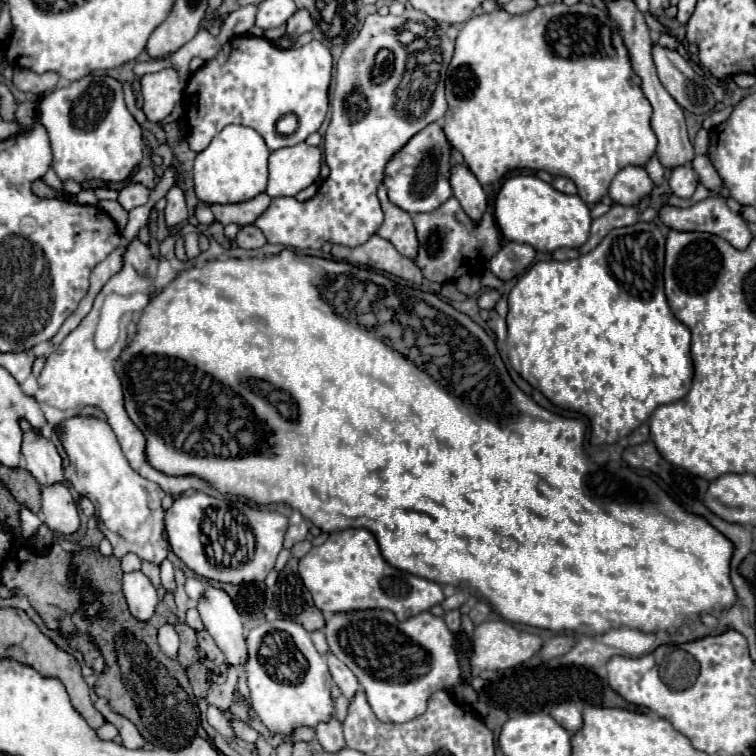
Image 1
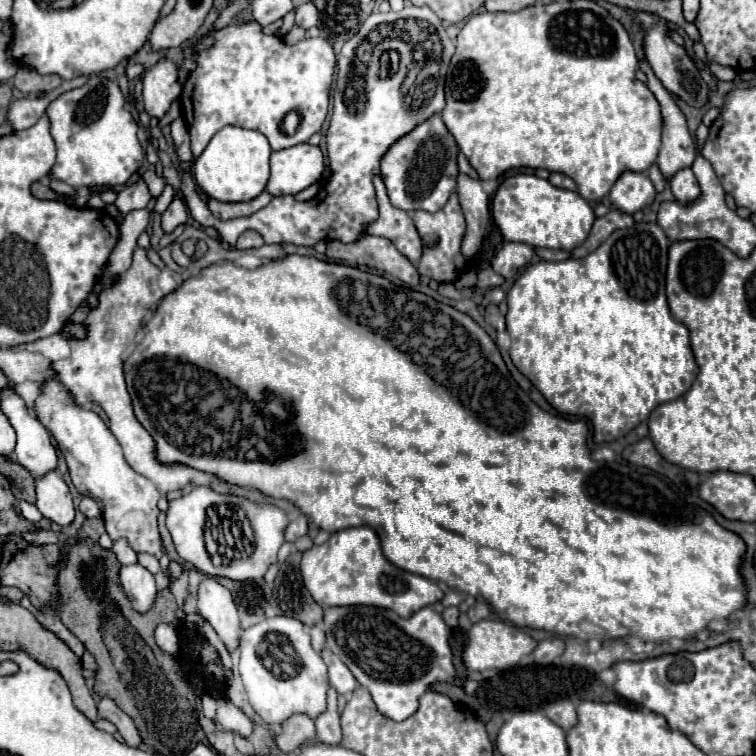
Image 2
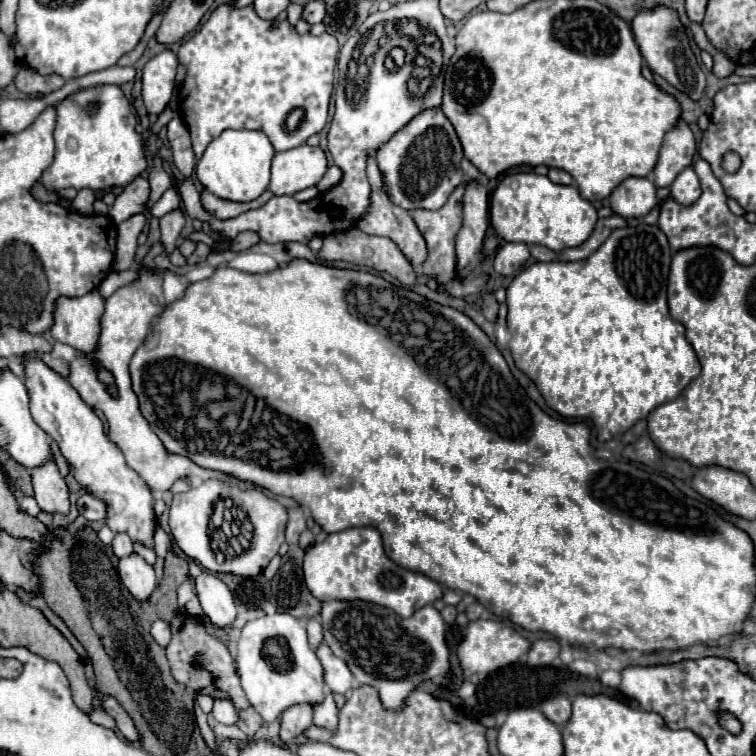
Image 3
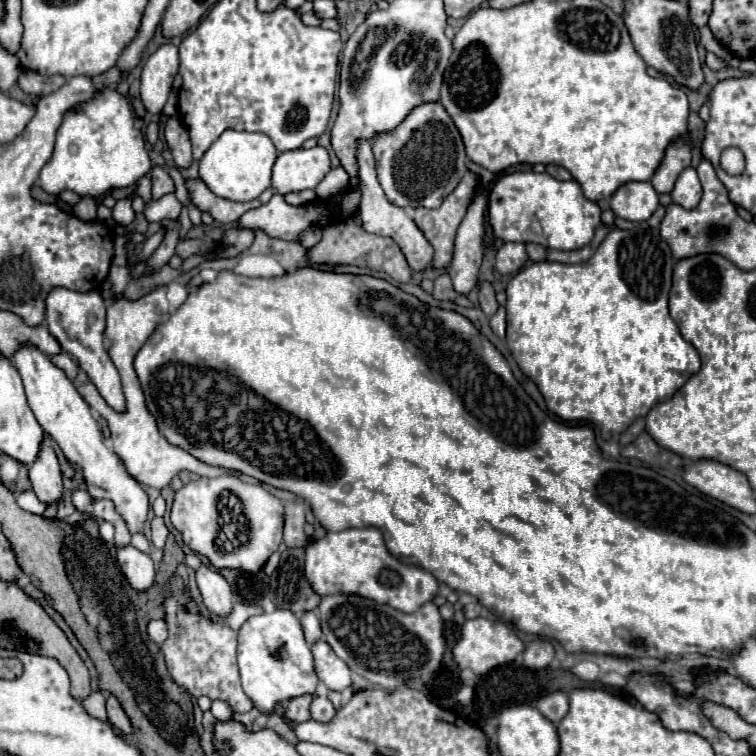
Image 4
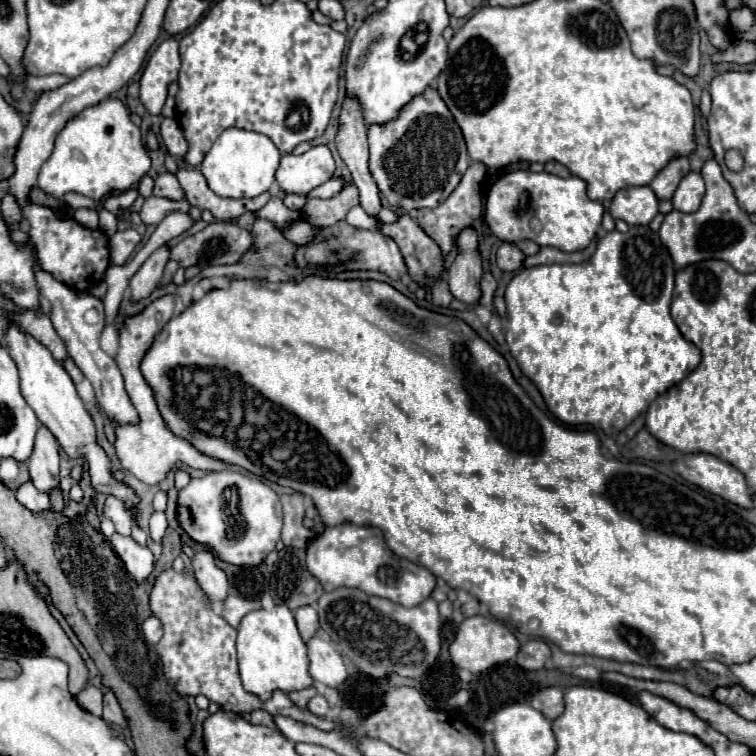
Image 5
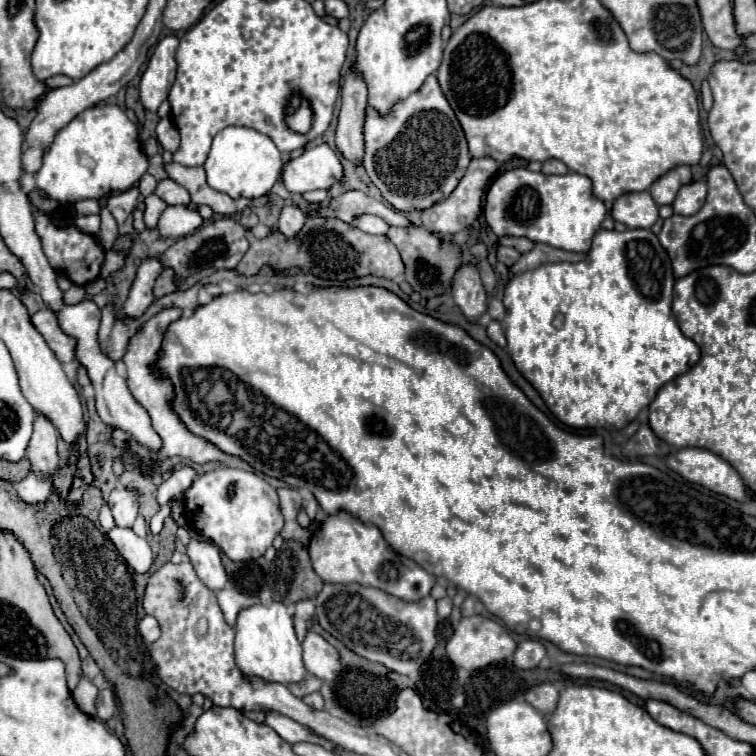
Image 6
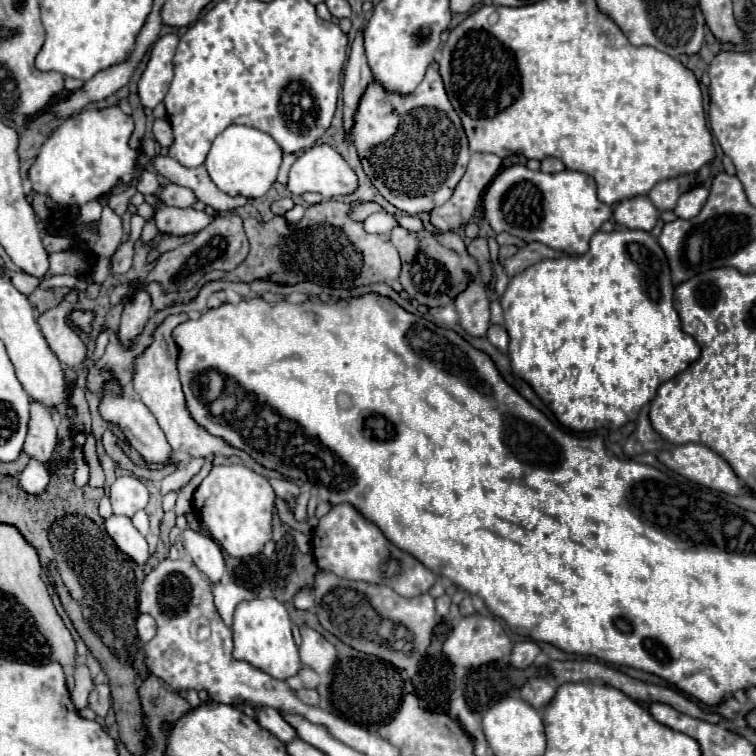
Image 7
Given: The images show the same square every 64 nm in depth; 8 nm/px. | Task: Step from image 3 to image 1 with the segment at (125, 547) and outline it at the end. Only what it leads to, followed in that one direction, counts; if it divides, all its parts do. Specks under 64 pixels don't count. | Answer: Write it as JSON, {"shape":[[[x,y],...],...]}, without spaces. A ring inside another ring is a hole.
{"shape":[[[132,552],[124,554],[124,556],[120,558],[120,562],[122,562],[122,570],[124,570],[124,572],[132,572],[132,570],[140,570],[140,558],[138,558],[136,554],[132,554]]]}

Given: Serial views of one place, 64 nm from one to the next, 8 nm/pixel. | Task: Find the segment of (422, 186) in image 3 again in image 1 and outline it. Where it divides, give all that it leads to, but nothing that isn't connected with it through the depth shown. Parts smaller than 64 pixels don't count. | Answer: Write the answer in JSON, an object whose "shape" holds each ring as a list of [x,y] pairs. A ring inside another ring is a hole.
{"shape":[[[432,122],[418,134],[414,134],[386,164],[384,184],[388,188],[390,202],[410,214],[432,212],[440,204],[444,204],[452,196],[450,156],[452,156],[452,144],[448,142],[438,122]]]}

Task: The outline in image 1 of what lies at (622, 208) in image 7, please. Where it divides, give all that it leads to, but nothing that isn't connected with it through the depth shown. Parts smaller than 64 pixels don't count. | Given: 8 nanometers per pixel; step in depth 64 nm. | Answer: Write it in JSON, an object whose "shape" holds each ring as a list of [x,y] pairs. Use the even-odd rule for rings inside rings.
{"shape":[[[626,166],[610,184],[610,198],[622,206],[638,206],[652,192],[654,184],[644,168]]]}

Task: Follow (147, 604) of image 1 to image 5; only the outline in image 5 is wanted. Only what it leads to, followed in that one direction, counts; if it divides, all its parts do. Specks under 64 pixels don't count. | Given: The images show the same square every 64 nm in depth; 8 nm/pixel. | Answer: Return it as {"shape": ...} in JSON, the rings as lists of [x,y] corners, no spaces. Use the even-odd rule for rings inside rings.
{"shape":[[[114,532],[110,540],[116,554],[124,560],[128,574],[134,580],[146,580],[154,568],[154,558],[152,558],[150,548],[138,544],[132,536],[122,536],[118,532]]]}

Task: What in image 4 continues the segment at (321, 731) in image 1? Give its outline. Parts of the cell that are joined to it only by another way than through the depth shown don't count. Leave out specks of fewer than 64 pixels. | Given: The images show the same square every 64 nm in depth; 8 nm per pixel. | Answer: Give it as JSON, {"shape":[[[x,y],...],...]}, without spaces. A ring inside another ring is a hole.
{"shape":[[[314,696],[312,706],[310,706],[310,714],[316,722],[330,722],[332,716],[336,714],[336,710],[326,696]]]}

